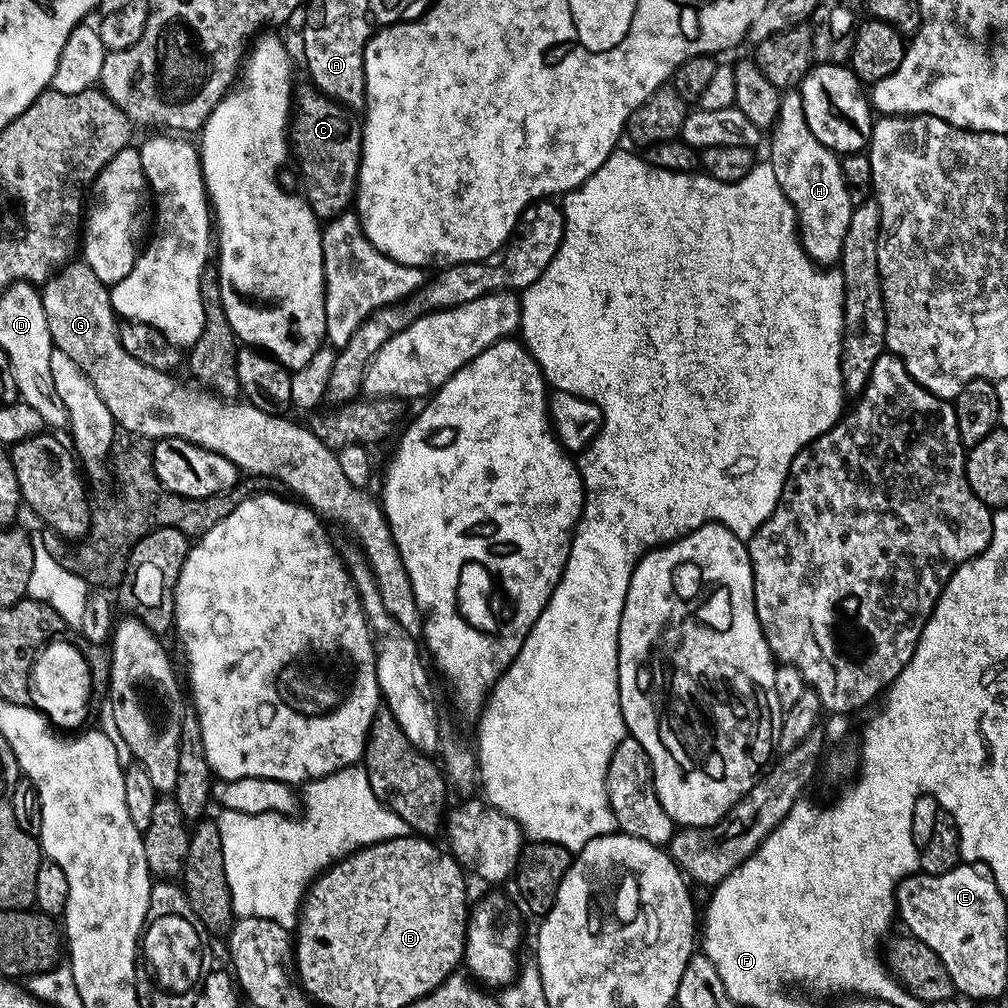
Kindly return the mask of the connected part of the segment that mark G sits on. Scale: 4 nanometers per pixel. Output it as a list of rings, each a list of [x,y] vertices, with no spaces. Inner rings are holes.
[[[83,262],[65,264],[56,275],[48,279],[47,284],[43,285],[40,297],[46,310],[46,326],[50,326],[50,338],[55,351],[66,354],[66,358],[74,358],[82,374],[90,378],[94,390],[98,390],[102,402],[106,402],[106,410],[110,410],[117,425],[139,436],[147,436],[153,442],[166,438],[182,438],[206,450],[214,450],[230,458],[230,462],[234,462],[241,473],[253,472],[252,476],[256,478],[269,476],[273,481],[281,480],[293,492],[289,492],[293,497],[299,498],[325,521],[333,520],[336,524],[345,524],[349,534],[364,547],[363,559],[372,569],[378,594],[382,596],[382,606],[386,606],[386,610],[392,615],[394,622],[402,626],[402,630],[406,630],[415,638],[421,635],[422,621],[414,590],[410,586],[406,566],[398,554],[398,546],[384,516],[384,509],[373,493],[371,496],[371,491],[350,486],[350,481],[346,479],[342,465],[336,457],[337,449],[326,446],[326,442],[322,442],[312,433],[311,427],[304,425],[303,428],[302,425],[287,420],[289,418],[287,415],[271,416],[247,402],[225,402],[207,391],[191,392],[182,381],[175,380],[177,378],[175,375],[154,370],[138,362],[138,358],[126,354],[120,341],[118,317],[116,311],[112,309],[109,285],[101,282],[98,274],[94,274],[94,270],[90,270],[88,264]]]

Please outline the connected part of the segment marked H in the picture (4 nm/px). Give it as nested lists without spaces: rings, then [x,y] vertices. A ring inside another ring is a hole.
[[[788,90],[780,97],[780,109],[776,125],[770,129],[772,136],[772,157],[770,163],[778,178],[778,186],[786,194],[796,212],[796,222],[800,233],[800,245],[814,263],[821,266],[832,266],[839,261],[842,254],[842,242],[846,242],[846,229],[850,226],[850,214],[853,202],[846,190],[846,182],[842,182],[842,170],[837,153],[826,147],[818,138],[814,138],[814,130],[806,126],[806,114],[802,110],[802,98],[799,91]]]

